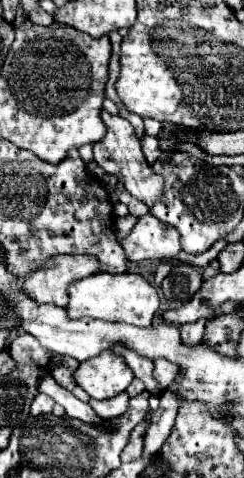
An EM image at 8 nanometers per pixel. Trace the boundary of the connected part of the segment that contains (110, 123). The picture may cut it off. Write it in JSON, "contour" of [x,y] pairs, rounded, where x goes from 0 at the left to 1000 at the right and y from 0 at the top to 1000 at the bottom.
{"contour":[[[439,230],[414,234],[414,247],[422,255],[439,259],[439,280],[414,297],[398,297],[381,305],[381,318],[389,318],[389,339],[439,360],[439,364],[463,364],[480,368],[480,377],[512,389],[512,397],[553,410],[561,418],[594,423],[611,435],[627,431],[627,423],[643,423],[643,414],[660,414],[668,397],[676,397],[676,377],[627,360],[619,343],[594,335],[586,318],[578,318],[578,297],[561,289],[561,280],[545,276],[545,264],[496,247],[488,238],[447,238]]]}

